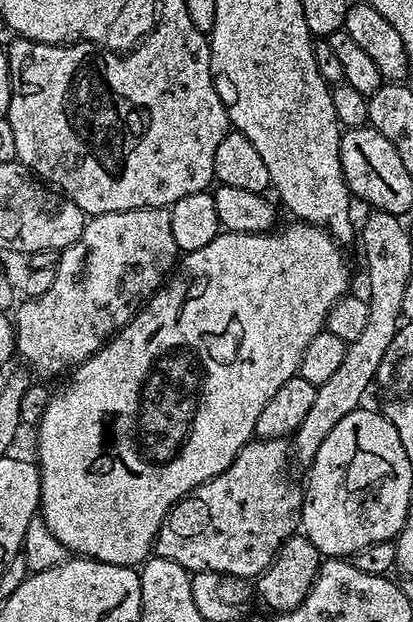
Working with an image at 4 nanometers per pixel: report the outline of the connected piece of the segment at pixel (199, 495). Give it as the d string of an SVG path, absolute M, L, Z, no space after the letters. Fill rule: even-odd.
M287 439L249 440L242 450L238 450L234 462L222 470L222 474L177 499L180 501L165 514L156 532L155 555L178 562L178 566L187 568L189 573L214 570L225 572L227 576L255 578L265 572L280 547L291 536L297 535L300 508L304 504L301 485L296 485L288 477L288 460L290 464L290 444Z

